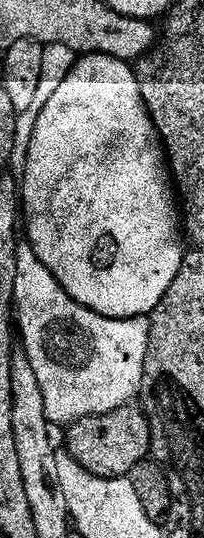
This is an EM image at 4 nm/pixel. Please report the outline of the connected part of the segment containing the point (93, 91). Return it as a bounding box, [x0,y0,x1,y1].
[20,53,184,321]

